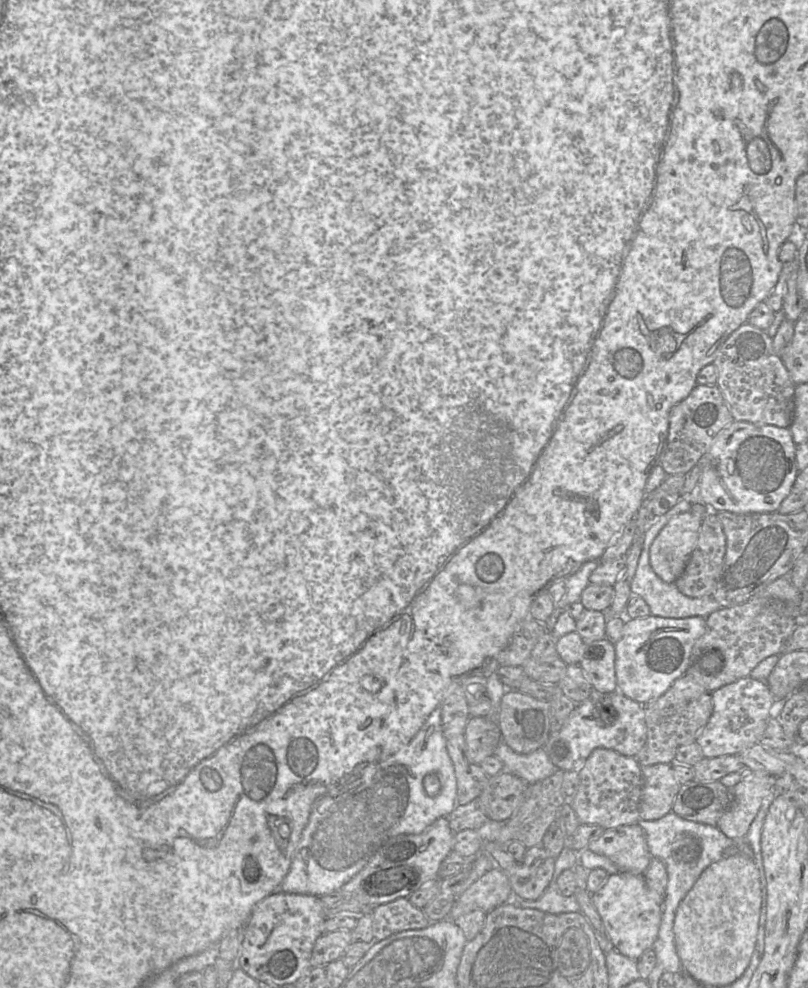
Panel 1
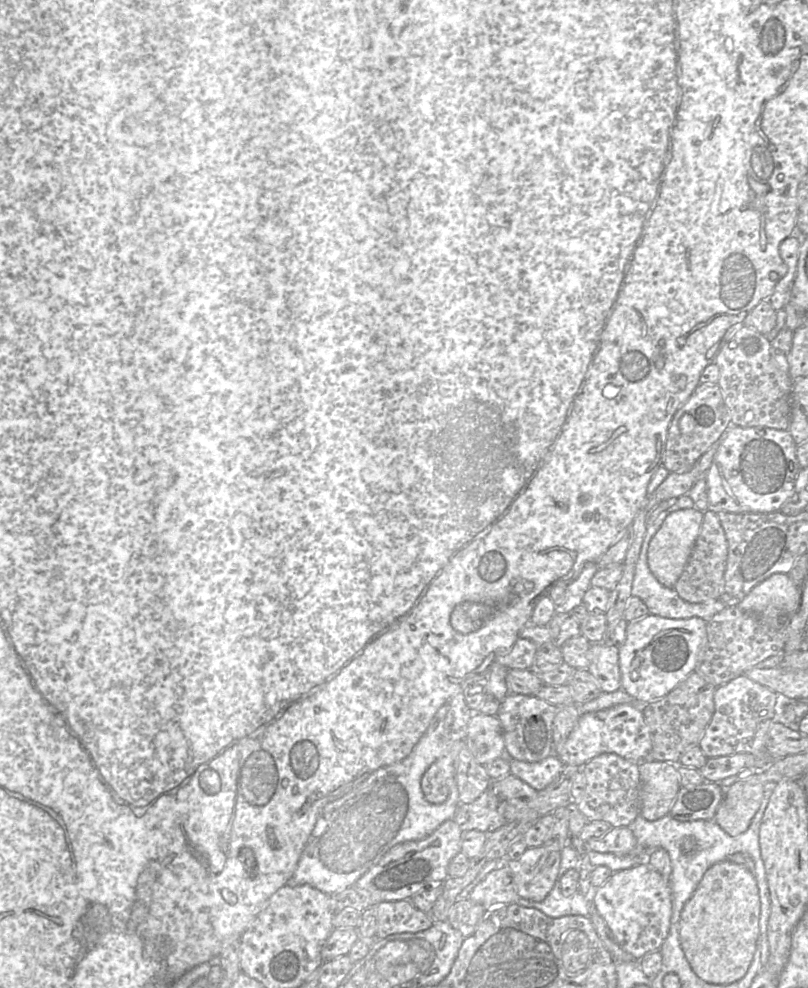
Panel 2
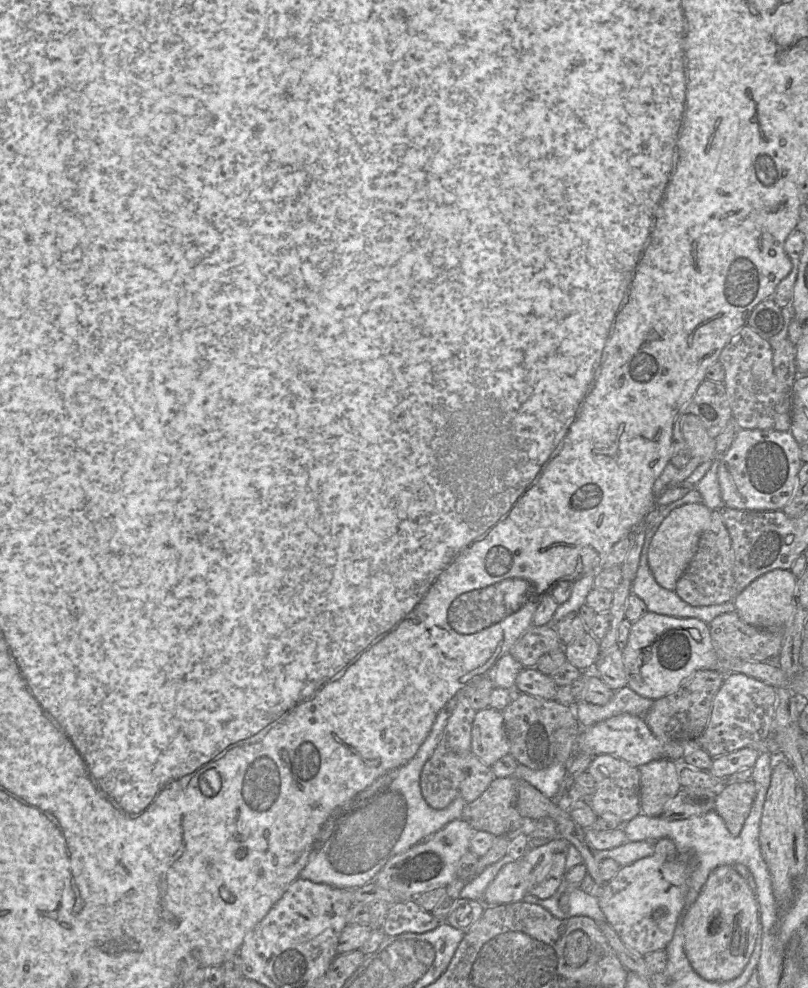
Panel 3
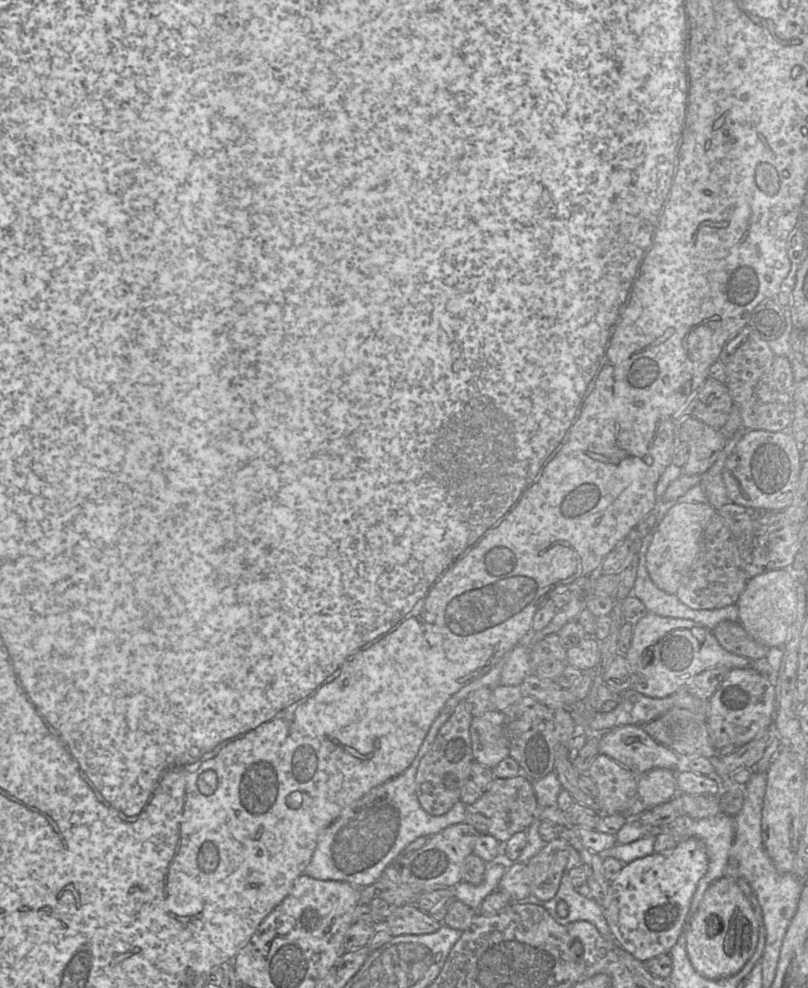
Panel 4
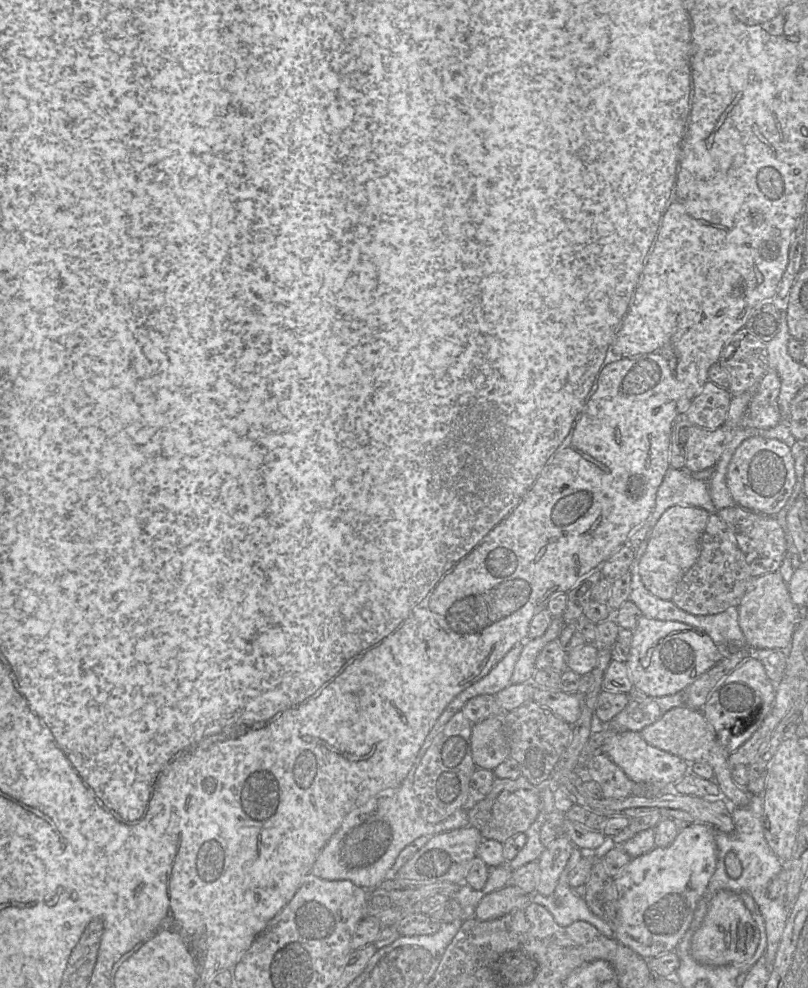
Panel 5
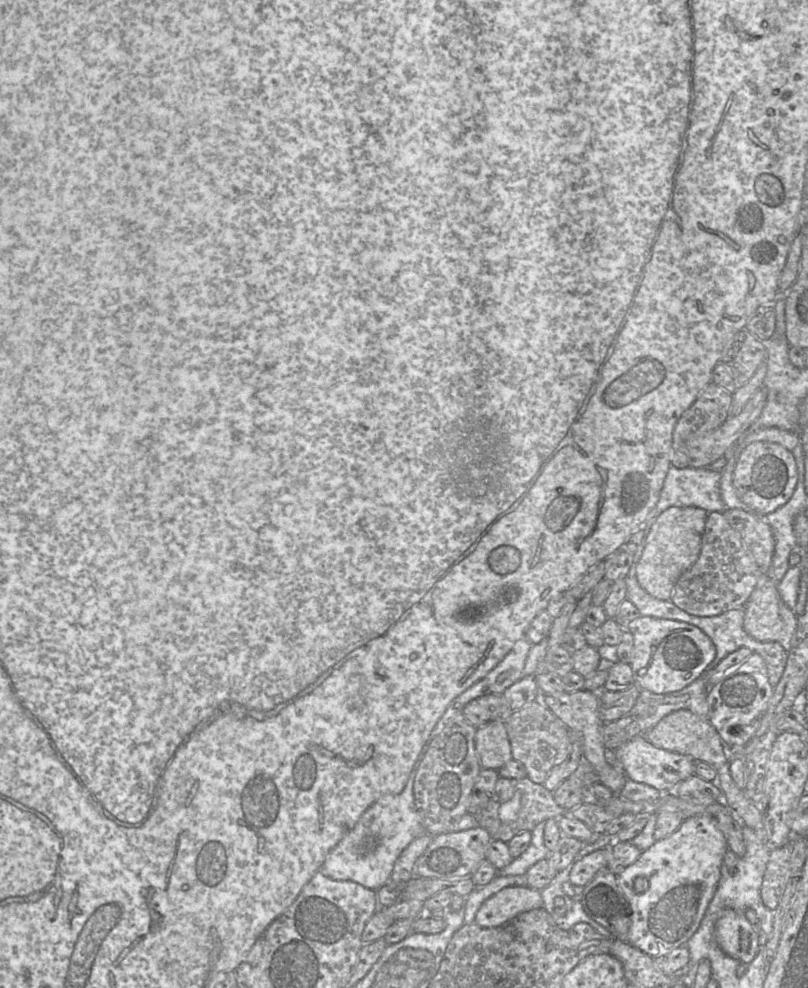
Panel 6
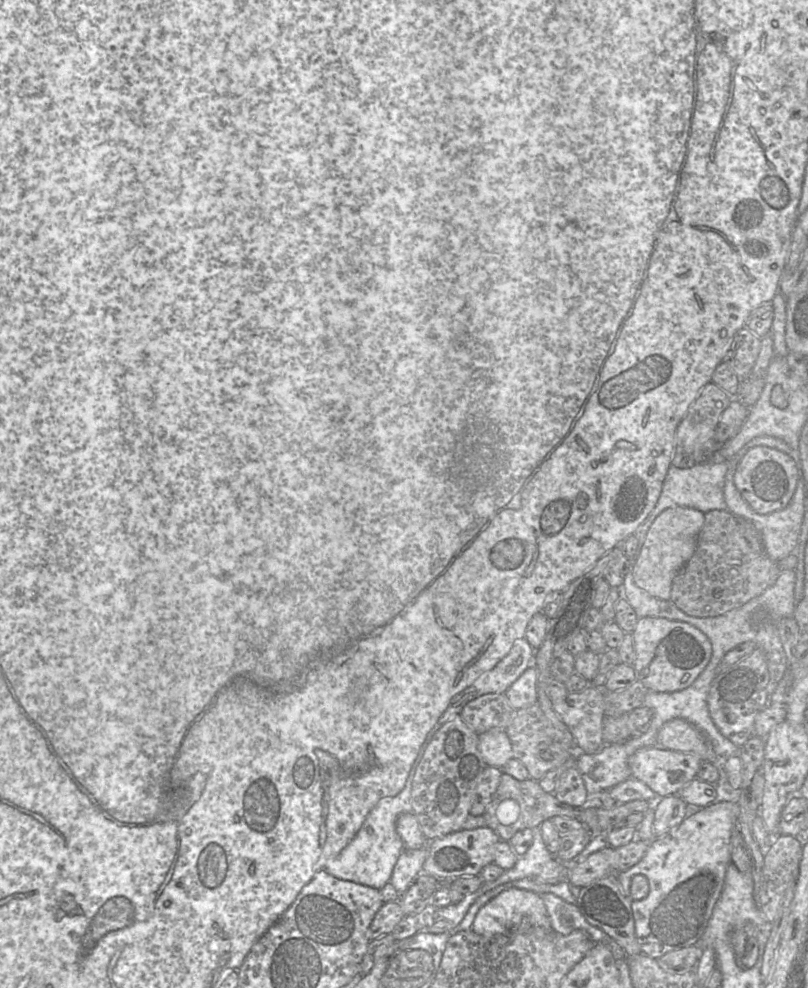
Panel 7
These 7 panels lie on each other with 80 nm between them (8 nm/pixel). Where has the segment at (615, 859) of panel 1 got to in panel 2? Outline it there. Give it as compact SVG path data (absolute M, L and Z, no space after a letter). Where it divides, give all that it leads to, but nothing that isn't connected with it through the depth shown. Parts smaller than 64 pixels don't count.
M612 827L602 837L589 839L587 844L591 851L613 853L618 856L628 855L638 847L637 840L629 827Z

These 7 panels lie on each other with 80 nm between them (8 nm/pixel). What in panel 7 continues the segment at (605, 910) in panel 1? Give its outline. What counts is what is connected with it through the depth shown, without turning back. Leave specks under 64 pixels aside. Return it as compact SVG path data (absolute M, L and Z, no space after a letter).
M715 801L706 807L691 809L676 828L650 842L647 852L637 864L617 874L625 896L630 896L632 877L641 874L648 880L648 895L643 899L631 901L635 934L643 954L659 959L670 951L698 943L721 895L727 866L732 862L731 835L737 828L737 818L737 803L731 801Z

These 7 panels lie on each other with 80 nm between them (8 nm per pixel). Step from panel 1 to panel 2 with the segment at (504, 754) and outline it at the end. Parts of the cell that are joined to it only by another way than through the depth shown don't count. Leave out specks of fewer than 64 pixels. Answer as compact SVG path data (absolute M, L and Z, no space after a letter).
M554 753L539 762L529 763L509 758L509 763L510 774L537 791L552 783L565 766Z

